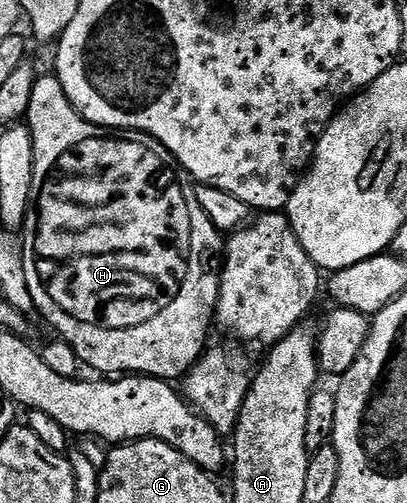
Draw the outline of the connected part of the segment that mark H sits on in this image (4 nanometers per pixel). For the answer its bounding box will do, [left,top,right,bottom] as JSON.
[21,77,223,380]

